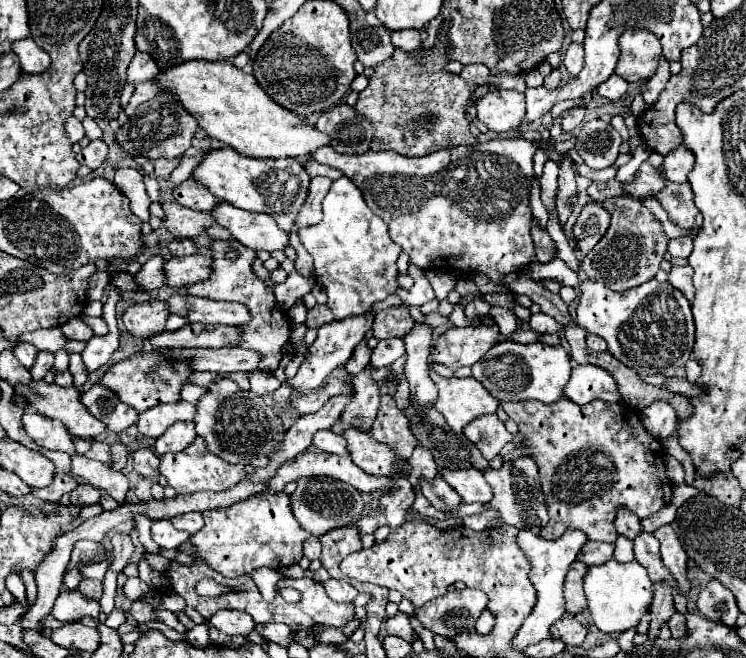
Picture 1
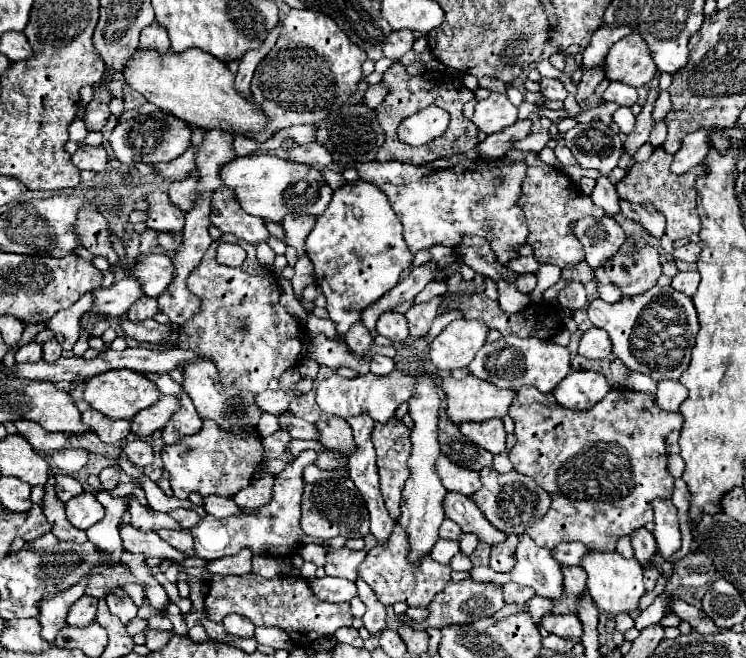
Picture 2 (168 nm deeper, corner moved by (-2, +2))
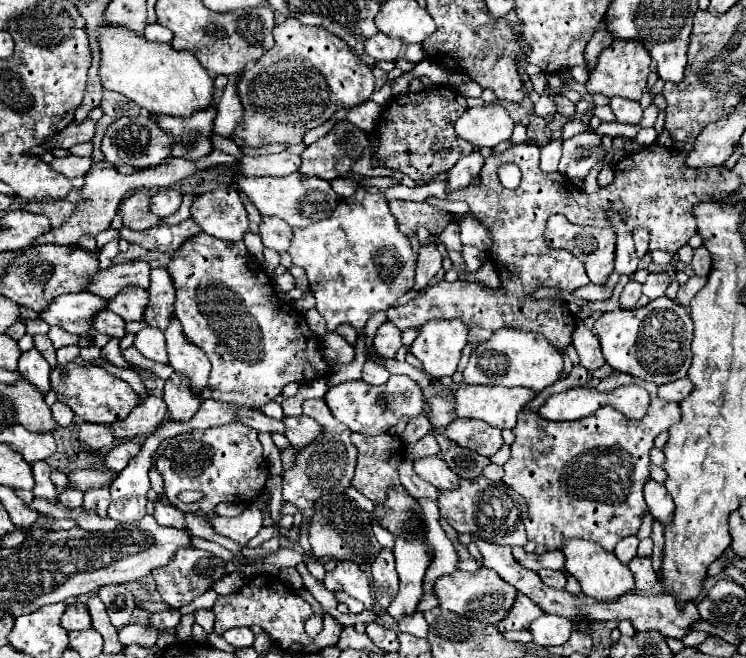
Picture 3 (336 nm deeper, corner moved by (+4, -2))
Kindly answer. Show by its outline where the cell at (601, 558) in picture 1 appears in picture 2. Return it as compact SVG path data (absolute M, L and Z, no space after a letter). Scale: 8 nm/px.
M564 543L558 545L554 549L554 557L562 563L562 565L580 565L582 557L588 553L590 549L582 543Z

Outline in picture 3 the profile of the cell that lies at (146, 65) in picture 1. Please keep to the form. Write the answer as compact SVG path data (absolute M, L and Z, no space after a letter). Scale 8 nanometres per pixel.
M154 23L154 25L148 25L148 27L146 27L144 37L146 37L148 41L170 43L170 41L172 41L172 31L166 29L166 27L162 27L162 25L158 25L158 23Z

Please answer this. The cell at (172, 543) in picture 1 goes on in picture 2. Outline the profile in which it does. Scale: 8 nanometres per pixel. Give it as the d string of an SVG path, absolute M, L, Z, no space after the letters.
M160 529L160 531L156 531L156 533L158 533L164 541L168 541L172 547L184 551L186 555L192 555L192 545L194 545L194 541L192 541L192 535L190 535L188 531L184 531L184 529L178 529L178 531L174 531L174 529Z

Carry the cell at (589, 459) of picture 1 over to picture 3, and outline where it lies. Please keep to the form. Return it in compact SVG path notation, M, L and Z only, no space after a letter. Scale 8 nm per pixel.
M602 365L592 373L596 379L600 379L598 391L612 391L614 387L622 385L642 385L650 393L650 407L644 419L632 421L626 419L622 413L614 411L612 407L602 407L596 413L578 419L578 421L544 421L536 413L522 411L518 417L518 425L514 427L514 443L510 445L512 457L504 465L504 483L520 493L528 505L528 521L526 533L528 539L546 545L550 551L560 549L566 539L588 539L600 543L606 551L612 551L616 543L628 535L636 535L642 525L642 513L646 509L646 501L642 495L642 487L646 479L650 477L650 449L654 447L654 437L662 431L668 431L670 425L680 421L680 407L674 401L664 401L658 397L658 387L654 383L648 383L644 379L632 377L628 373L612 371L608 365Z

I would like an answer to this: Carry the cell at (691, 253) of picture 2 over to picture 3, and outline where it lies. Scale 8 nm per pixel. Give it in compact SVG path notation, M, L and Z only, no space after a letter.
M704 247L694 249L692 269L696 271L696 275L700 275L700 277L708 277L708 273L710 273L710 269L712 269L712 257L710 257L708 249L704 249Z

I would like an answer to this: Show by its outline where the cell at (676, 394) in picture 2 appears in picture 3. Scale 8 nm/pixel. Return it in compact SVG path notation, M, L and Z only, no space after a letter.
M684 377L684 379L680 379L680 381L672 381L672 383L668 383L668 385L660 385L660 387L658 387L658 395L664 397L666 401L676 401L676 403L680 403L684 397L688 397L688 395L692 393L692 389L694 389L692 381L690 381L688 377Z

